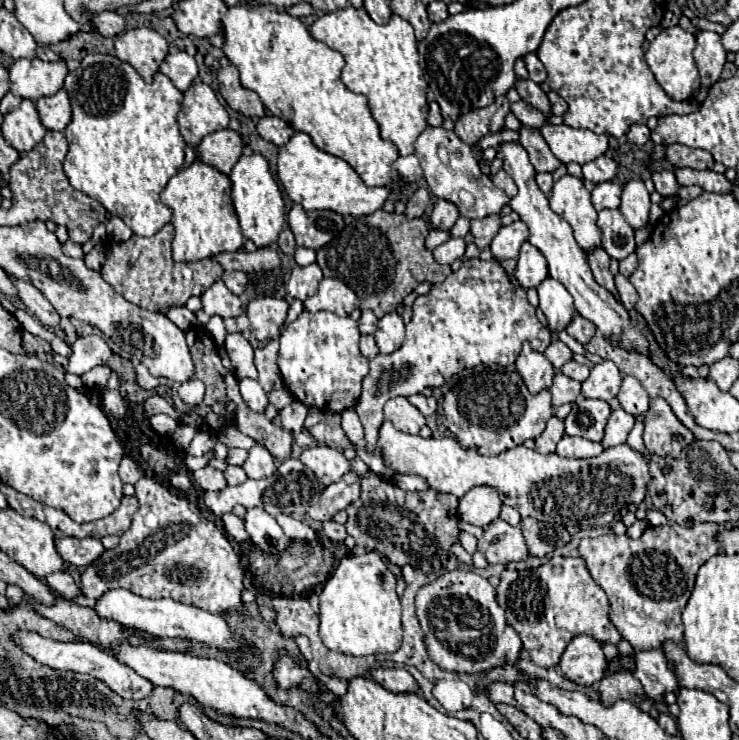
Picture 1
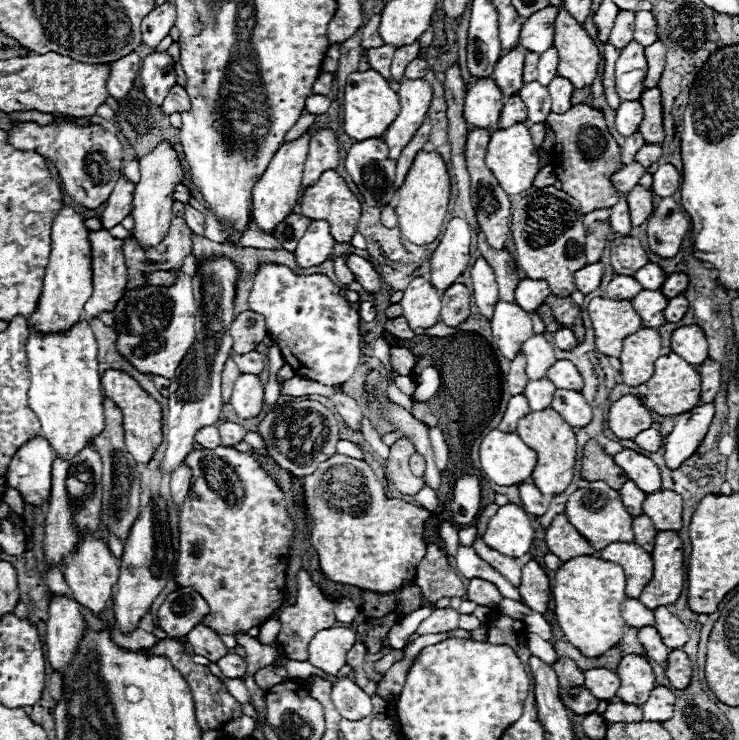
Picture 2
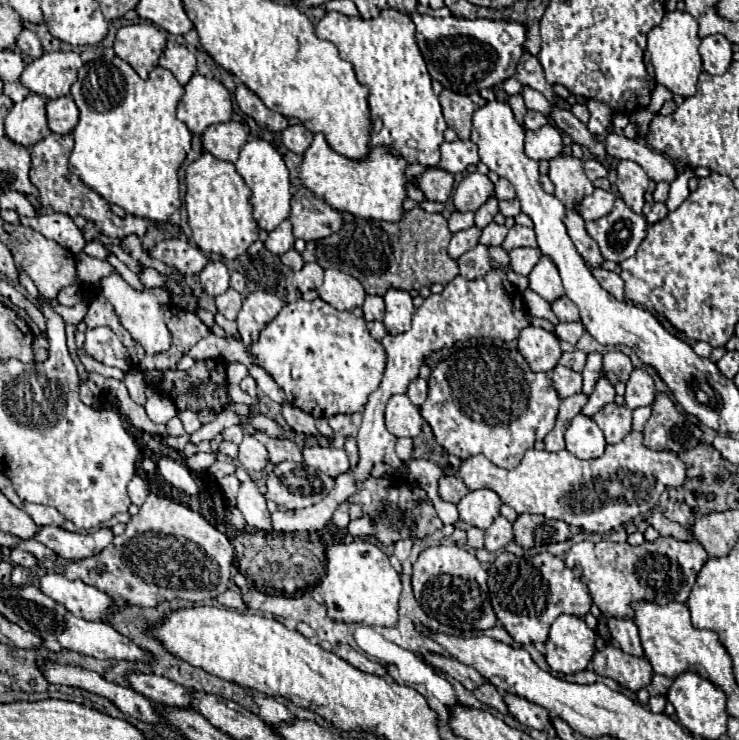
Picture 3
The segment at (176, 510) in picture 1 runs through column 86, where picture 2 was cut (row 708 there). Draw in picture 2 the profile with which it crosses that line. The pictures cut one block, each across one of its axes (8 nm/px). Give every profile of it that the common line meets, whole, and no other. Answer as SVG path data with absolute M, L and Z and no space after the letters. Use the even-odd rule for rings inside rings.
M558 658L552 668L558 674L558 686L560 686L560 698L564 706L576 714L586 716L596 712L598 700L584 688L584 672L576 666L574 660L566 658L564 662Z

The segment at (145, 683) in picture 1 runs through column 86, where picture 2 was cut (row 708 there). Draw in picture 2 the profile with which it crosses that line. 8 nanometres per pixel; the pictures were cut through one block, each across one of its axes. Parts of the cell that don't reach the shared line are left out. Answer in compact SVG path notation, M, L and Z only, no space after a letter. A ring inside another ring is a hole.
M658 686L652 690L650 698L642 704L642 710L644 710L644 720L646 722L666 722L672 718L674 714L674 694L664 688L664 686Z

